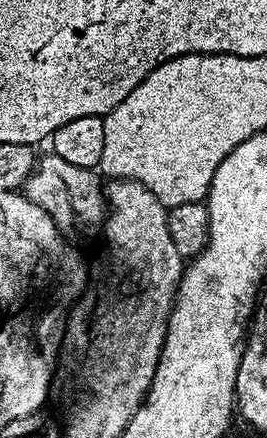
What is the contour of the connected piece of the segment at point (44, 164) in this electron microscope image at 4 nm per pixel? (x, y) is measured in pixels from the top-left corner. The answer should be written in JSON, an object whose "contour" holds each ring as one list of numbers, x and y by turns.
{"contour":[[49,152,47,156,41,156,37,160,31,175,24,180,22,193,28,197,30,203,42,207,64,235,69,238,77,237,80,241,88,241,104,228,105,182,96,169,74,167,74,163,66,163,66,159,58,159,58,155,53,152]]}

